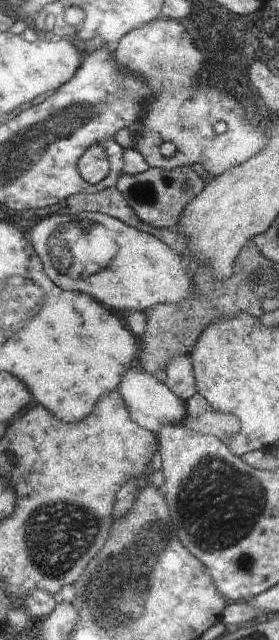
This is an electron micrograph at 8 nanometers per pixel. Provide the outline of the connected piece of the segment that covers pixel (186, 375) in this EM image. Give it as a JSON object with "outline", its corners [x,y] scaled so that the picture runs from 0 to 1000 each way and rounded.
{"outline":[[[638,556],[595,578],[584,595],[649,625],[667,627],[706,613],[692,566],[667,556]]]}

